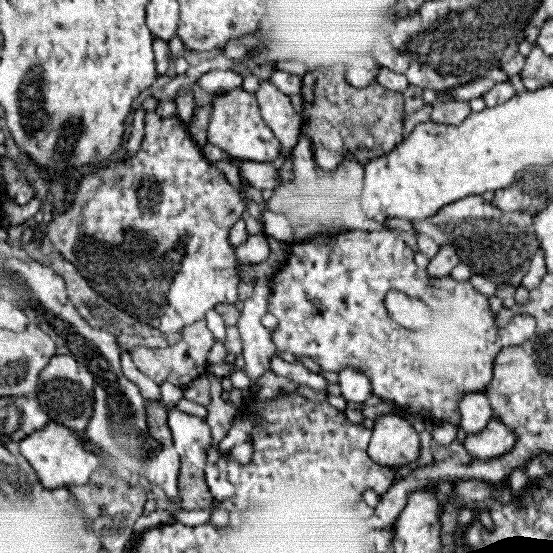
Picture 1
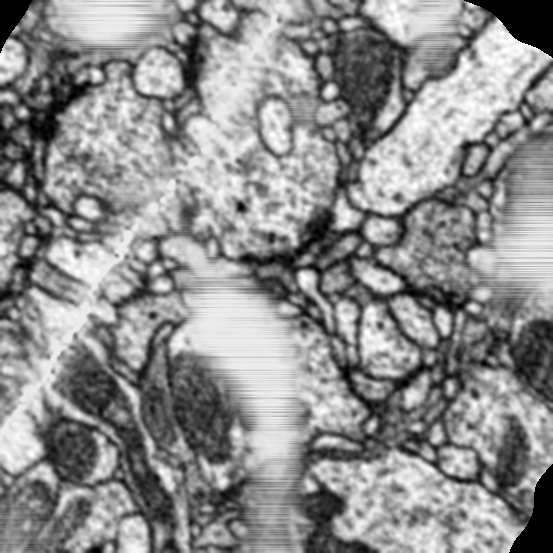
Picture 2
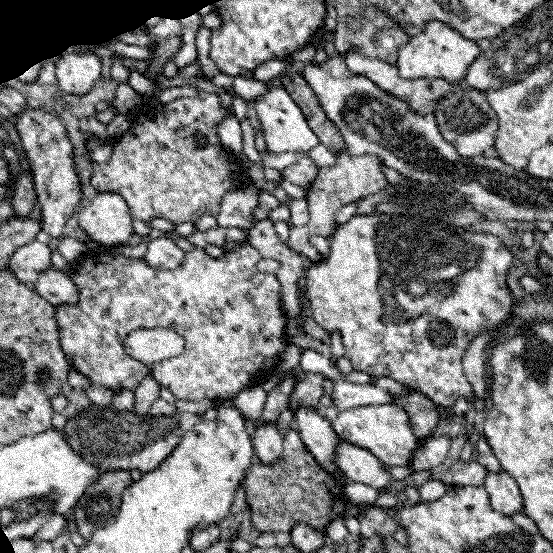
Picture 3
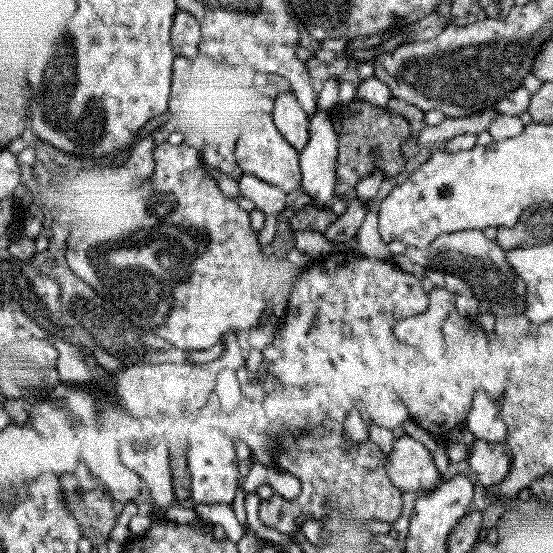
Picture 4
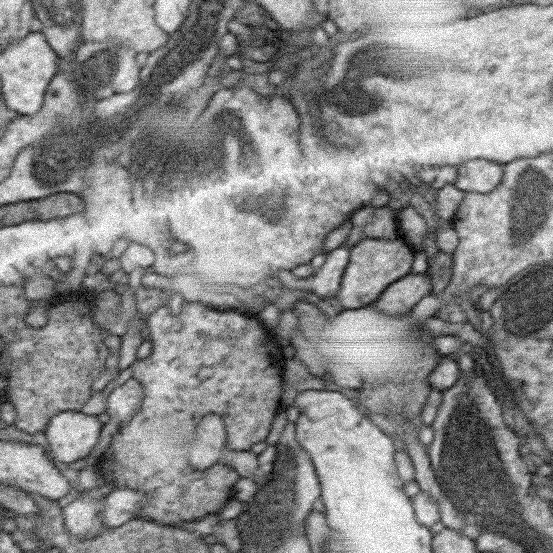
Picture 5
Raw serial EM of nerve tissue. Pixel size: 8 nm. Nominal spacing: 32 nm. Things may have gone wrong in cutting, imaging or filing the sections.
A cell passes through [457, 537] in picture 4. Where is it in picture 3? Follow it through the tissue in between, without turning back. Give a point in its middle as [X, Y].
[22, 200]

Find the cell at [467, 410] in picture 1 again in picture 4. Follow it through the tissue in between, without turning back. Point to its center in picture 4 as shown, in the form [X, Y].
[485, 425]

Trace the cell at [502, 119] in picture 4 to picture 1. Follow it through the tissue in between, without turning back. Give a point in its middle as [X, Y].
[499, 95]

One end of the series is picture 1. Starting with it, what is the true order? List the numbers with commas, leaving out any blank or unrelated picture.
1, 2, 3, 5, 4

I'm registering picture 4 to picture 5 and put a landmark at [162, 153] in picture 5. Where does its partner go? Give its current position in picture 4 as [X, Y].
[121, 327]

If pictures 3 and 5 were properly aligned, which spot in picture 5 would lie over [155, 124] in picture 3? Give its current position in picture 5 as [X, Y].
[3, 354]

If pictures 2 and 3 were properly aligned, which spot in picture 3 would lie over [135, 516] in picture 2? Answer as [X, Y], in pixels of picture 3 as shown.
[529, 167]

